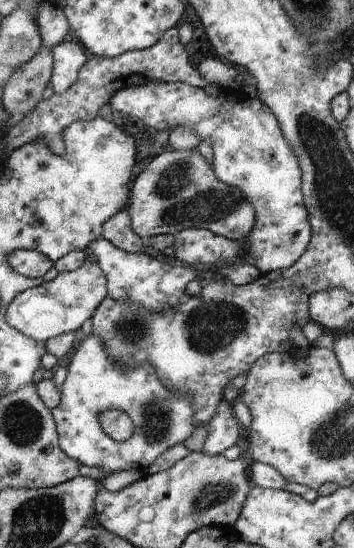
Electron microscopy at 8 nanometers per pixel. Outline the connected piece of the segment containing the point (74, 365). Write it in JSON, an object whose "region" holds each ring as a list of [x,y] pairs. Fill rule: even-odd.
{"region":[[[94,335],[81,336],[77,350],[70,355],[72,360],[67,365],[66,379],[61,389],[61,400],[58,407],[51,409],[52,417],[56,421],[59,446],[82,466],[97,467],[108,477],[112,473],[137,469],[145,472],[147,467],[161,453],[176,444],[182,444],[192,435],[195,428],[193,422],[194,410],[187,396],[180,396],[169,392],[157,378],[155,369],[150,364],[141,364],[132,370],[120,368],[115,358],[107,355],[103,343]],[[108,409],[124,411],[134,424],[133,435],[125,442],[117,442],[110,438],[101,427],[99,414]]]}

